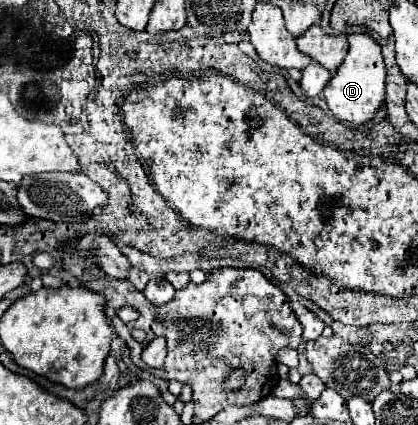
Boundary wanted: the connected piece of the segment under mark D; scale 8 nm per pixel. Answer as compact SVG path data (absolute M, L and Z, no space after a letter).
M367 33L349 35L349 53L337 73L331 77L329 87L325 87L323 99L337 119L353 125L363 125L371 121L381 107L385 107L385 77L387 69L379 43Z

